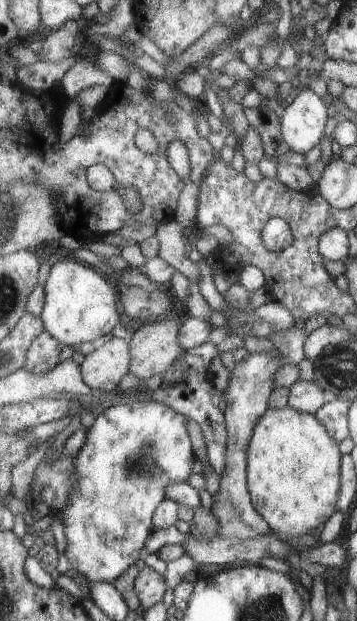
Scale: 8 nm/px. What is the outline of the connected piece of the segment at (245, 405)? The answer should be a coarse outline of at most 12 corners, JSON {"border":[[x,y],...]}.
{"border":[[288,361],[235,364],[226,392],[227,470],[213,495],[218,536],[272,534],[252,501],[248,450]]}

